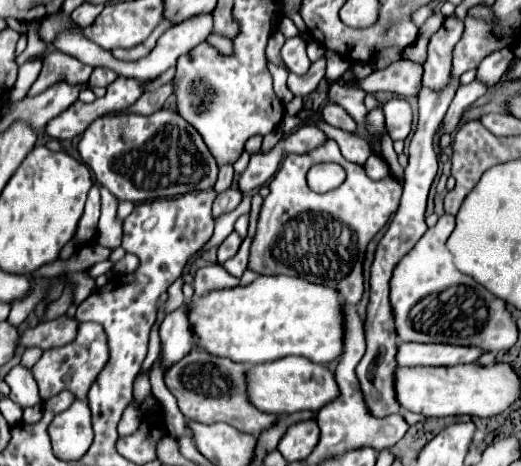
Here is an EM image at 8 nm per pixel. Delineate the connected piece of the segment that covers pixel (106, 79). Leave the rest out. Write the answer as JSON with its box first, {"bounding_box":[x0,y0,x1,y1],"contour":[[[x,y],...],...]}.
{"bounding_box":[88,67,118,87],"contour":[[[94,67],[88,83],[90,83],[92,87],[108,87],[116,77],[118,77],[118,75],[116,75],[112,69],[108,69],[108,67]]]}

